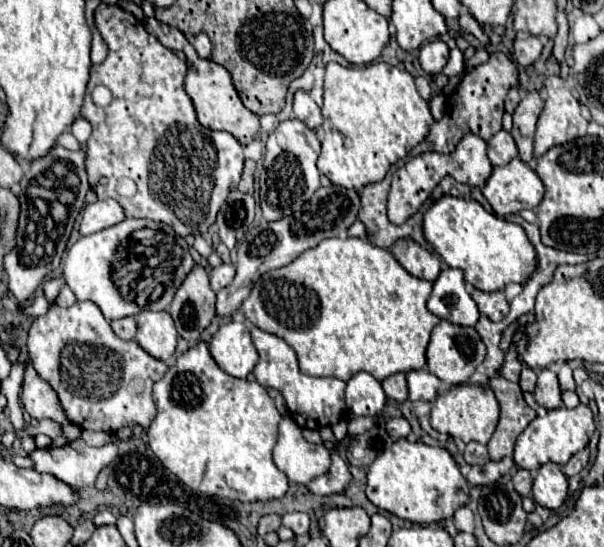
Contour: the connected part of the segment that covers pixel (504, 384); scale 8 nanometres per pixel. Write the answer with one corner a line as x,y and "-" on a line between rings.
497,376
491,378
485,386
489,386
495,392
501,406
501,418
495,428
495,434
487,442
487,450
493,460
501,460
505,456
513,456
513,446
517,436
527,428
527,424
537,414
533,408
525,404
519,384

